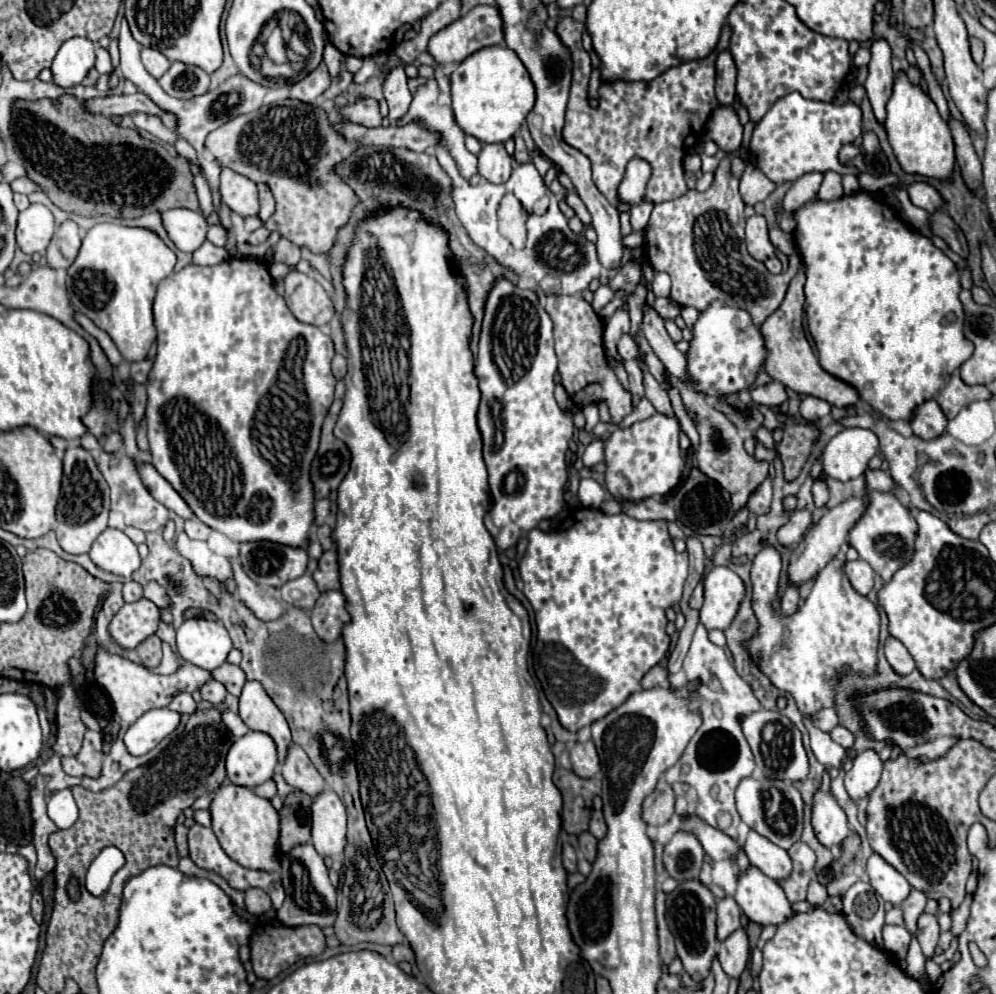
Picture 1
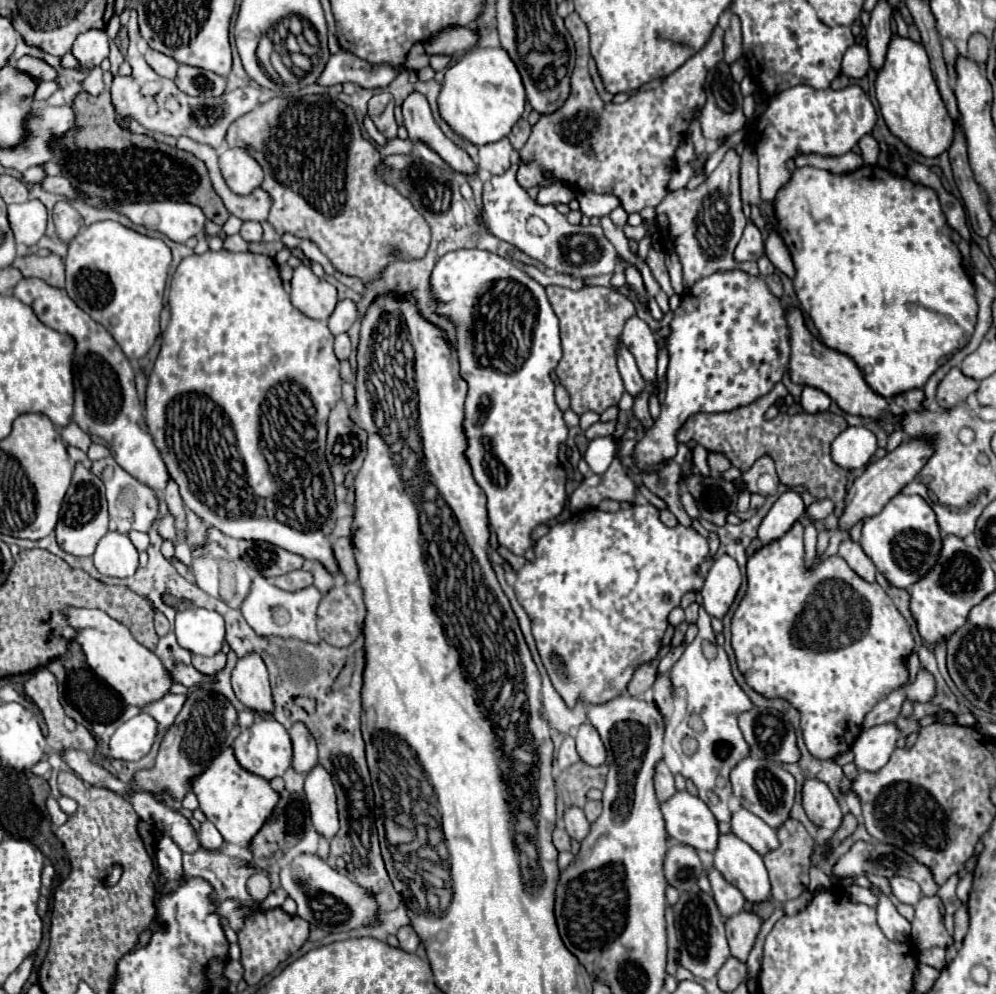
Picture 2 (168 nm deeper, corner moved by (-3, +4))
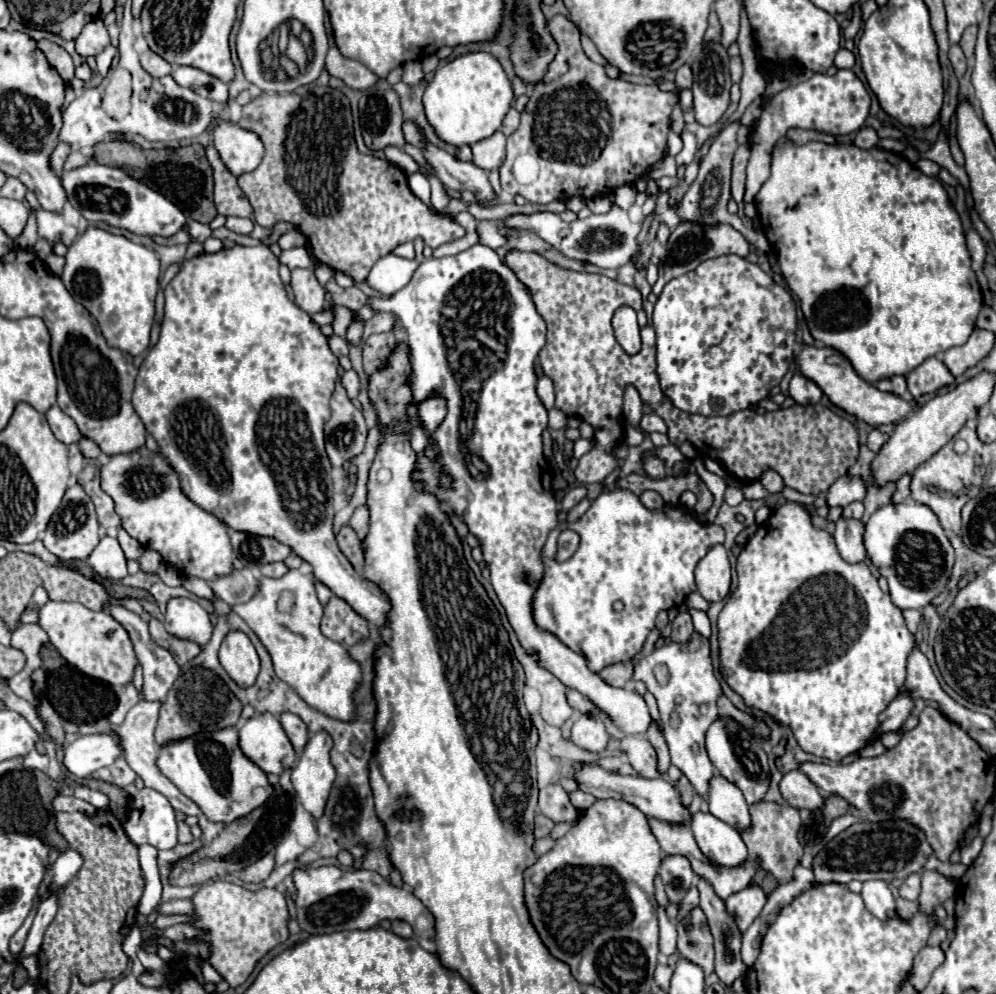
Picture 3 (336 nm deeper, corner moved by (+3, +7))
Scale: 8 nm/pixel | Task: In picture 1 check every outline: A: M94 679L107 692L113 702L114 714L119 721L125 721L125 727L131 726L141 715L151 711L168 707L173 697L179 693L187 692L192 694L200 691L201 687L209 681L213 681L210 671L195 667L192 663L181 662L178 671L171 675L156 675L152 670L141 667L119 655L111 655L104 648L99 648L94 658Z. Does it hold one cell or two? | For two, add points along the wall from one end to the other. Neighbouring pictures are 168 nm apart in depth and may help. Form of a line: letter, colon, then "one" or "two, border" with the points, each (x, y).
A: one

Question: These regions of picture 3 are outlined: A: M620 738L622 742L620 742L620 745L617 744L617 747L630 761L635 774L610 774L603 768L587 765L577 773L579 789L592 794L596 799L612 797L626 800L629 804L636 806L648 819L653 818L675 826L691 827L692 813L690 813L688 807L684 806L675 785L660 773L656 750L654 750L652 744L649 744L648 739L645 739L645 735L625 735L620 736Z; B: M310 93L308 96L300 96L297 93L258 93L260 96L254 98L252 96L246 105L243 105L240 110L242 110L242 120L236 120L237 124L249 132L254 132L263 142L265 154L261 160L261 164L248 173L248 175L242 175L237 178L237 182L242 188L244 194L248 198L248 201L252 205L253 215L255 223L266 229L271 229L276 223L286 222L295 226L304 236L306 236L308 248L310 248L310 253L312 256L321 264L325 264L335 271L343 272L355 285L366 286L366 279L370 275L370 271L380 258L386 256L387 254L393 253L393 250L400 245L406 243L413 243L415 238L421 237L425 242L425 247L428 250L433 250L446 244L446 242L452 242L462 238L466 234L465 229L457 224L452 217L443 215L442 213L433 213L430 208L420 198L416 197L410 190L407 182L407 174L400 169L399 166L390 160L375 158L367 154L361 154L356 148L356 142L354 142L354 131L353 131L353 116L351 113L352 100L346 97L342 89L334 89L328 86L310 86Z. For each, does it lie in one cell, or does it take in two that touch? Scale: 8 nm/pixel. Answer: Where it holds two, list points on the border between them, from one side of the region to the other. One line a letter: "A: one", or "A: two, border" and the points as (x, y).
A: two, border (635, 774), (649, 779), (663, 776)
B: one

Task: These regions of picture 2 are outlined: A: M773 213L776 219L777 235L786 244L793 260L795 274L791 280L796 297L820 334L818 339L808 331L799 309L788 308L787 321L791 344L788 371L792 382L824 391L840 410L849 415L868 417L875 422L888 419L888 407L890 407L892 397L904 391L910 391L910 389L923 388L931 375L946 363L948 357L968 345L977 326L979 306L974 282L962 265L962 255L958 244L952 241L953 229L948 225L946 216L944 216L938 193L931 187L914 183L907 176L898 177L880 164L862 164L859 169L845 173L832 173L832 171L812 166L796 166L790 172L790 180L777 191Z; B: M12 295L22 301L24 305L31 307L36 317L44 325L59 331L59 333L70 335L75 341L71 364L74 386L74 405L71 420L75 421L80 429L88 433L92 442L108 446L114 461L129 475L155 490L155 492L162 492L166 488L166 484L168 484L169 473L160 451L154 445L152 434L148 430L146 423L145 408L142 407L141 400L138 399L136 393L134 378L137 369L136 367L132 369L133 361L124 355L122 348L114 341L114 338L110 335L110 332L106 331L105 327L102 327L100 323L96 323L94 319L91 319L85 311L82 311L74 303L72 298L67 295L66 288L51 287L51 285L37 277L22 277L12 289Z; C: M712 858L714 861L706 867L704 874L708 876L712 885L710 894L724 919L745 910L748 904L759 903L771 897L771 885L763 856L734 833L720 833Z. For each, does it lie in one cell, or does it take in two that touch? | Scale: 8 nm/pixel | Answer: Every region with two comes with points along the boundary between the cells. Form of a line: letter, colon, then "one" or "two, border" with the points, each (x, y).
A: two, border (819, 339), (831, 348), (846, 354), (858, 367), (865, 382), (875, 392), (890, 400)
B: one
C: two, border (711, 863), (741, 892), (748, 903)

